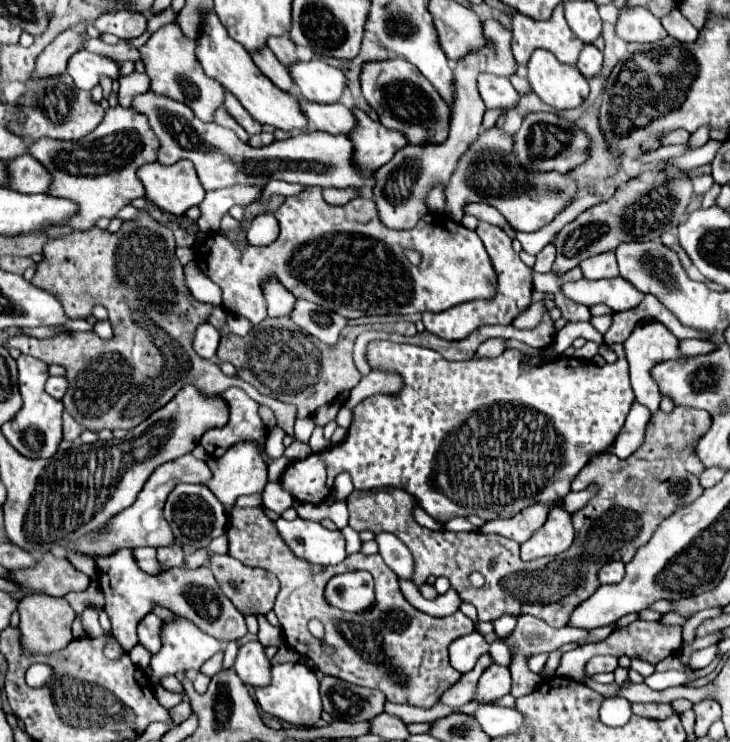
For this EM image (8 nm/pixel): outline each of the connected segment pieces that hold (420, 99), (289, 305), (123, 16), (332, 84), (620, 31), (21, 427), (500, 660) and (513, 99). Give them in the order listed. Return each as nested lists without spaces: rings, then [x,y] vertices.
[[[387,58],[367,62],[361,68],[361,90],[367,104],[379,114],[383,126],[391,130],[401,130],[407,134],[411,144],[421,144],[433,140],[441,144],[447,138],[451,114],[431,82],[405,58]]]
[[[273,278],[265,284],[265,298],[267,298],[269,316],[289,316],[293,312],[295,296]]]
[[[117,10],[117,12],[107,12],[99,16],[93,22],[93,26],[103,34],[107,32],[107,34],[115,34],[121,40],[133,40],[145,32],[147,18],[139,12]]]
[[[315,58],[309,62],[295,62],[289,68],[289,76],[299,88],[301,96],[311,102],[331,104],[337,102],[345,88],[345,74],[339,68],[329,66],[327,62]]]
[[[647,8],[621,10],[615,32],[627,42],[657,42],[667,36],[659,18],[655,18]]]
[[[21,354],[17,360],[17,370],[19,370],[19,390],[23,396],[23,408],[17,414],[17,418],[5,422],[1,426],[1,434],[7,438],[7,442],[25,458],[51,458],[59,450],[59,442],[63,440],[61,432],[61,414],[63,414],[63,404],[49,396],[45,392],[45,382],[47,382],[47,364]]]
[[[497,638],[490,645],[490,654],[495,663],[503,666],[509,666],[511,662],[510,652],[502,638]]]
[[[479,74],[477,90],[487,108],[513,108],[519,102],[519,94],[511,86],[509,78],[501,78],[493,74]]]

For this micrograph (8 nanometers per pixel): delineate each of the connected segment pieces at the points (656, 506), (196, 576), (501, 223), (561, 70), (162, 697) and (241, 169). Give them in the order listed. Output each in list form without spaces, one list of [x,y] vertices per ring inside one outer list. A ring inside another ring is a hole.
[[[675,406],[669,414],[657,410],[647,424],[643,444],[629,458],[613,464],[613,456],[593,456],[571,482],[571,490],[579,492],[595,484],[597,494],[587,506],[573,512],[575,540],[569,550],[557,556],[523,562],[519,558],[517,542],[505,536],[483,532],[433,532],[421,528],[411,516],[411,508],[415,506],[413,498],[397,488],[351,492],[347,498],[349,526],[357,532],[391,532],[401,538],[415,560],[411,580],[421,586],[431,574],[445,576],[459,598],[477,608],[481,622],[493,622],[505,614],[531,614],[551,628],[563,628],[567,626],[571,612],[599,588],[597,570],[605,562],[629,562],[635,550],[649,542],[655,528],[669,514],[703,494],[699,476],[705,468],[697,462],[693,444],[709,426],[711,414],[699,408]],[[473,572],[479,572],[485,578],[481,588],[471,584],[469,576]]]
[[[129,548],[115,552],[109,558],[97,558],[99,568],[99,586],[105,594],[105,612],[109,614],[111,632],[124,650],[130,651],[137,641],[137,625],[140,620],[152,611],[154,604],[167,608],[191,620],[199,630],[217,638],[217,640],[239,640],[247,634],[245,616],[235,606],[213,606],[213,590],[221,590],[209,566],[197,570],[181,568],[179,574],[157,574],[149,576],[137,570],[133,564],[133,554]]]
[[[469,204],[469,206],[465,208],[465,212],[467,212],[467,214],[473,214],[475,218],[481,218],[481,220],[487,220],[487,222],[495,224],[495,226],[503,228],[511,238],[517,238],[517,232],[509,226],[509,222],[507,222],[495,208],[491,208],[491,206],[487,206],[487,204]]]
[[[535,50],[527,62],[527,70],[533,92],[559,112],[577,108],[589,96],[587,78],[577,66],[559,62],[549,50]]]
[[[159,684],[153,688],[153,692],[155,692],[155,698],[161,702],[161,706],[165,706],[167,710],[171,710],[173,706],[177,706],[177,704],[183,700],[181,694],[177,694],[177,692],[169,692],[169,690],[165,690],[165,688],[159,686]]]
[[[145,92],[137,94],[131,102],[133,110],[147,116],[161,146],[157,152],[159,164],[173,164],[177,160],[191,160],[197,178],[205,190],[217,190],[233,184],[265,186],[269,180],[297,182],[305,186],[331,186],[331,188],[359,188],[371,190],[375,176],[365,176],[353,164],[353,142],[347,136],[333,136],[325,132],[301,132],[287,140],[277,140],[265,148],[253,148],[241,142],[233,130],[215,122],[201,122],[189,106],[167,96]]]

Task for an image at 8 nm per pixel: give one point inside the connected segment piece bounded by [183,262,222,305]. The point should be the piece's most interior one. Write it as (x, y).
(202, 288)

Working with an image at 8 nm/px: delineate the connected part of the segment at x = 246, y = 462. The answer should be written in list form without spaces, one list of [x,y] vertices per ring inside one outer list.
[[[241,442],[233,446],[233,450],[225,452],[221,458],[207,458],[207,466],[213,472],[211,480],[207,482],[207,488],[217,496],[217,500],[225,508],[233,508],[239,496],[261,492],[267,484],[267,464],[261,462],[261,452],[251,442]]]

